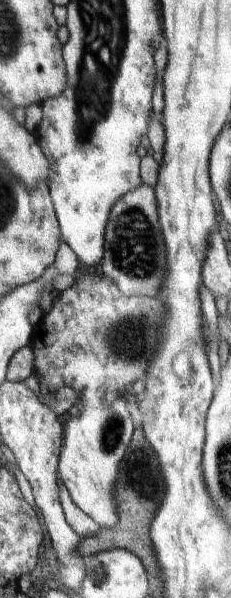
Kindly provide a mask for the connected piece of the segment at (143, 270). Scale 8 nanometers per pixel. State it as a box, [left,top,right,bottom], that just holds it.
[99,182,168,298]

